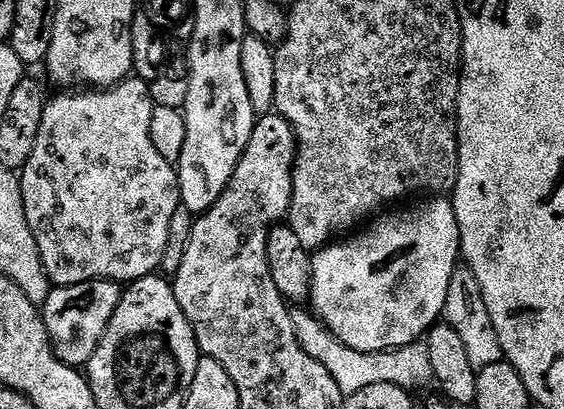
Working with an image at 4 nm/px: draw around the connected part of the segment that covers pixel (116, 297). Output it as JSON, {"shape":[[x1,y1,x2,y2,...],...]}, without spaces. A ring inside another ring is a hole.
{"shape":[[85,281,79,285,51,288,40,308,54,353,65,365,85,367,90,364,92,355,120,303,122,291,123,286,117,281]]}

